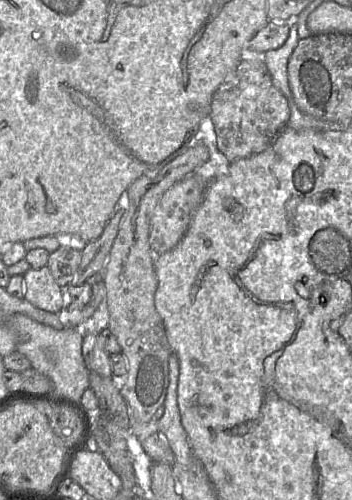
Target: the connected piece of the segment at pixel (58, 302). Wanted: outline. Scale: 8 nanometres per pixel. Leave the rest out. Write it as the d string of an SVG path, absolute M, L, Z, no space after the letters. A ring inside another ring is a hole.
M48 266L30 268L23 274L24 299L37 308L59 313L65 304L63 289L54 280Z

